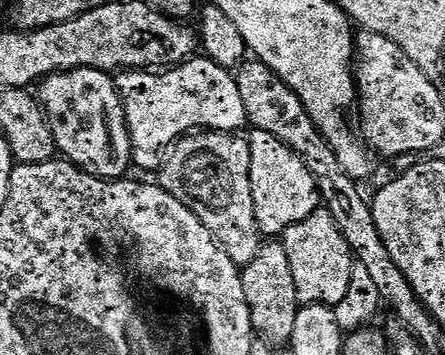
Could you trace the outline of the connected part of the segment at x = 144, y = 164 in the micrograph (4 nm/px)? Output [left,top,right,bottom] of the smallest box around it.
[115,56,248,171]

